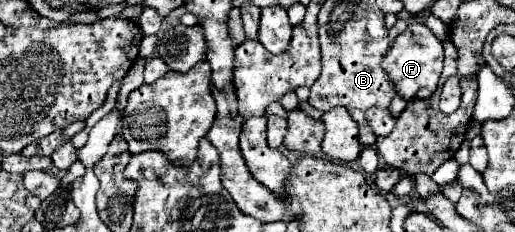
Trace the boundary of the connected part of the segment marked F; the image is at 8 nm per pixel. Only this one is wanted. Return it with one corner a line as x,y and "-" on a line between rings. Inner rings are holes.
410,23
410,27
390,43
382,61
382,69
394,83
396,93
404,101
412,101
412,99
426,99
436,91
442,73
442,63
444,63
442,43
432,35
432,31
426,25

